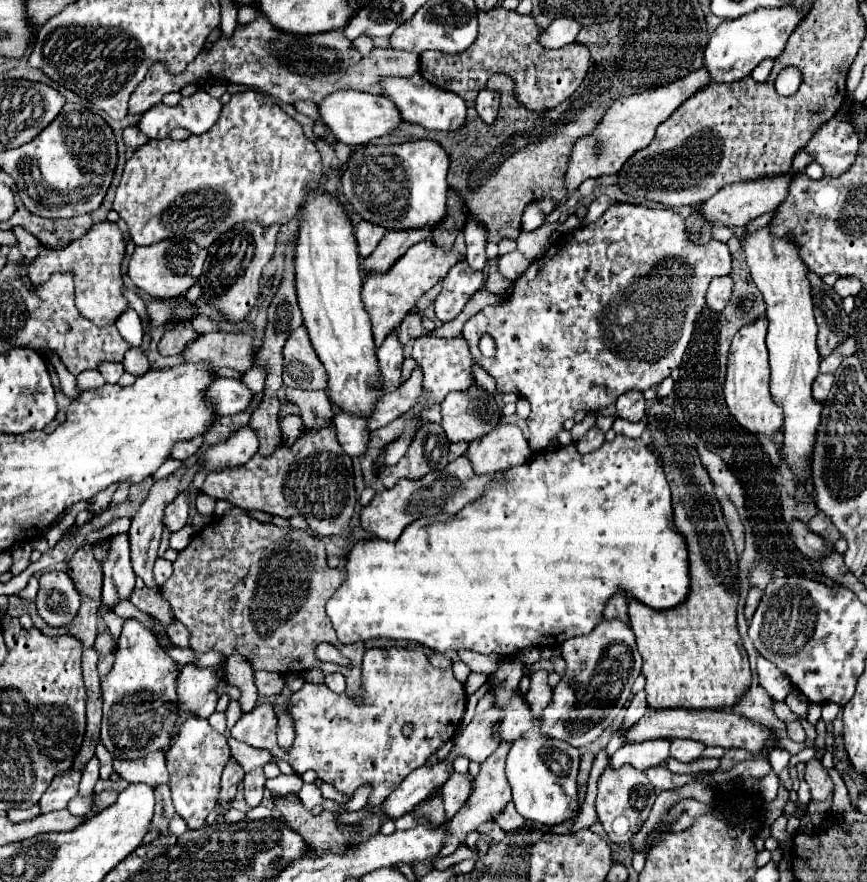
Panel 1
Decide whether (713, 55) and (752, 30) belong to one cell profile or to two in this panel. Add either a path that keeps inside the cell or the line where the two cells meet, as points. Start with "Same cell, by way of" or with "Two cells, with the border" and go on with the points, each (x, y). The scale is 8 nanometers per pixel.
Same cell, by way of (734, 39)

